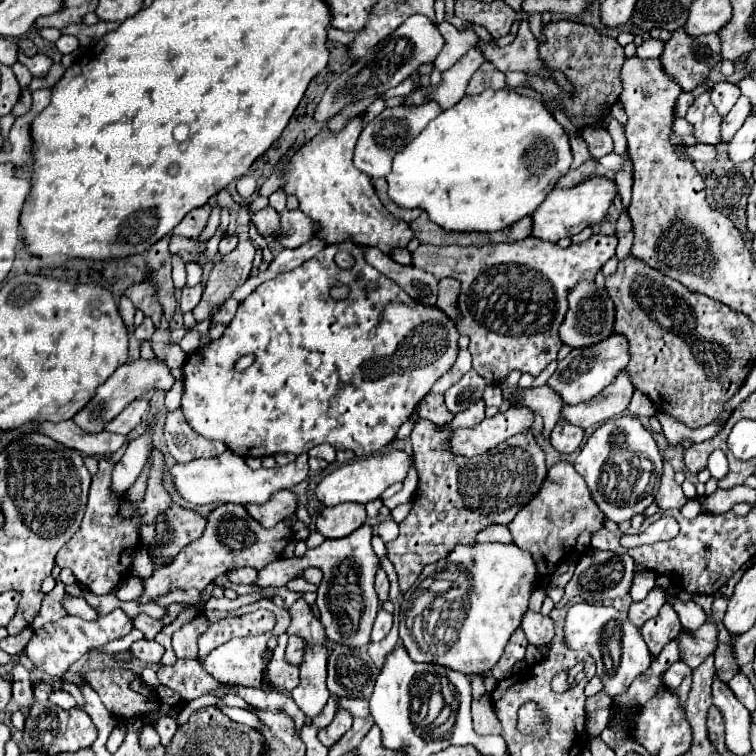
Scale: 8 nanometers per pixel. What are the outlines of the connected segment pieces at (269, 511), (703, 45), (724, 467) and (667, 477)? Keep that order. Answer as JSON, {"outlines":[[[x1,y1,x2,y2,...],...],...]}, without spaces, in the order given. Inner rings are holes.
{"outlines":[[[280,490,264,504,248,504,248,514,256,518,264,528,272,528,282,522,286,516,292,516,296,510,296,496,290,490]],[[684,28,672,32,672,38,668,40,660,56,662,68,668,70,668,76,678,82,678,86,682,86,686,92,694,90,718,62,718,34,692,38,684,32]],[[716,450,716,452,710,456,710,460,708,460,708,470,710,470,712,478,716,478,716,480,722,480,722,478,728,474,728,460,726,460,726,456,724,456,720,450]],[[662,454,662,460,664,460,664,470,662,470,662,482,660,482,660,490,658,494,654,496,654,502,658,504,660,510,668,510,668,508,682,508,688,498,684,496,682,492,682,486,676,484,674,480,674,470,670,466,670,462,666,460,666,454]]]}

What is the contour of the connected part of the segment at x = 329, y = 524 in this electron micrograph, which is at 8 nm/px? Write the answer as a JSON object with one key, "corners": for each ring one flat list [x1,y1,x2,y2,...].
{"corners":[[338,504,334,508,324,508,316,518,316,530,324,538,344,538,352,534,366,522,366,510,362,504]]}

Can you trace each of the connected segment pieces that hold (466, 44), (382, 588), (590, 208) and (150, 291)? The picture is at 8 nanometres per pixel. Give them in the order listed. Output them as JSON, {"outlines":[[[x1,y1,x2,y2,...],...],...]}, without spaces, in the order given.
{"outlines":[[[446,20,438,26,438,30,440,30,440,34,444,36,444,50,436,56,436,60,434,60,434,66,440,70,440,72,444,72,444,70,448,70,458,58,462,58,470,48,472,48,472,42,476,40,476,34,474,32,460,32,458,28,452,26,452,24,448,24]],[[382,568,376,574,376,592,378,592,380,602,386,602,388,600,388,578,386,578,386,574,384,574]],[[592,178,592,180,586,180,574,188,554,188,548,198,542,202,540,208,534,210,532,214,532,234,534,238,540,238,544,242,558,242,560,238,566,238,566,236,574,236,578,234,582,228,586,226,594,226,598,224,612,200,616,198,618,190,616,190,616,184,612,180,606,180,606,178]],[[136,282,134,286,130,286,126,290,126,296,134,302,136,310,142,310,144,316,148,316,154,322,154,328,160,326,160,318,162,318,162,308,158,304,158,300,154,298,154,288,148,282]]]}

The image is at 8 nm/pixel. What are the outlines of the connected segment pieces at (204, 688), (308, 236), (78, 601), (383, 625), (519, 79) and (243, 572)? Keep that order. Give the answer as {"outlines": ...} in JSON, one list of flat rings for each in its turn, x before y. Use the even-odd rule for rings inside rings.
{"outlines":[[[178,660,174,666,158,664,158,680,186,700,200,698,202,694,208,694,212,688,220,686,218,680,204,672,198,660]],[[282,210,280,212,280,244,284,248,298,248,304,242,312,240,316,234,312,220,300,210]],[[70,597,62,600,62,606,66,608,66,612,71,616,78,616,84,620,92,621,98,618,98,613,89,606,82,597]],[[380,610,378,616,376,616,376,622,374,622,374,628,372,628,372,640,382,640,392,628,392,614,388,614,386,610]],[[508,72,506,74,506,82,510,88,526,88,528,86,528,80,526,80,526,74,522,72]],[[246,566,244,568,232,568,232,570,226,572,228,580,234,582,234,584,250,584,250,582,256,580,256,574,258,574,258,570,246,568]]]}

